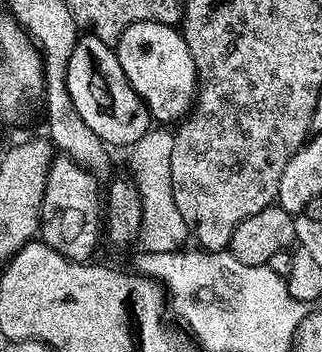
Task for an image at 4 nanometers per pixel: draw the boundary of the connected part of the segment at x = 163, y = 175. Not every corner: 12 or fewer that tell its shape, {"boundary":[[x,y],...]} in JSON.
{"boundary":[[174,132],[129,145],[143,249],[176,252],[188,229],[172,198]]}

